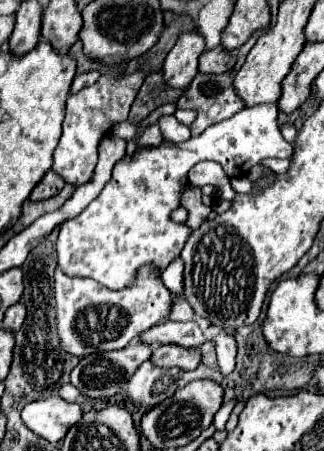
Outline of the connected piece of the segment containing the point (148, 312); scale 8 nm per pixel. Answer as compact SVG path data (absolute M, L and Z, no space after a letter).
M145 264L139 268L133 286L123 290L109 290L89 278L65 276L61 268L55 270L55 328L61 350L83 358L93 352L121 350L141 332L159 324L171 314L171 292L163 286L157 268Z

